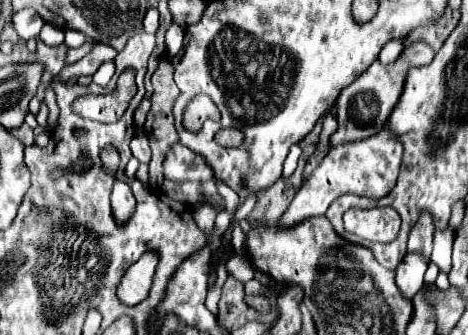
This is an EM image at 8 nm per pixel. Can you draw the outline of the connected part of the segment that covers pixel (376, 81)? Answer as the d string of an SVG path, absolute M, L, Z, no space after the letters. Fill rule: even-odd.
M415 41L407 45L401 53L401 57L391 65L381 65L379 61L373 61L371 67L359 75L349 87L345 87L337 99L337 121L339 129L331 135L331 145L347 143L347 141L361 141L371 135L375 135L381 125L389 119L393 107L397 105L397 99L401 97L401 91L405 87L405 75L415 65L427 65L433 61L433 49L425 41Z

